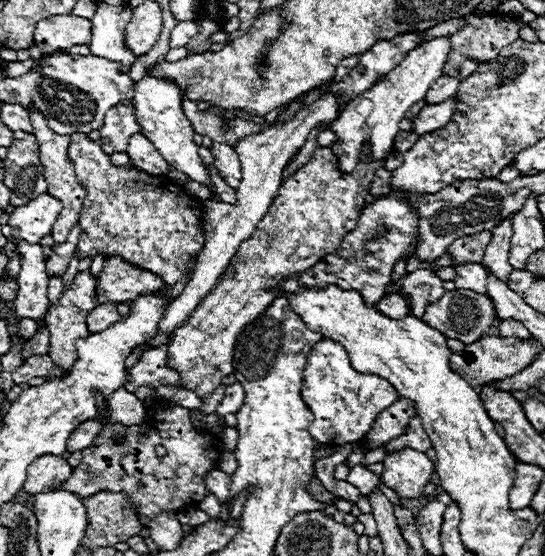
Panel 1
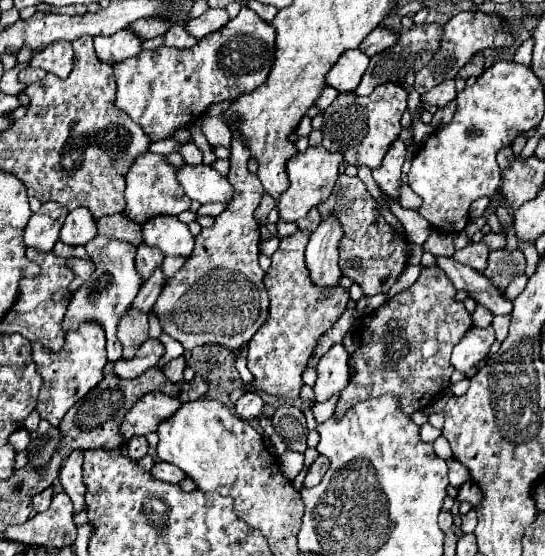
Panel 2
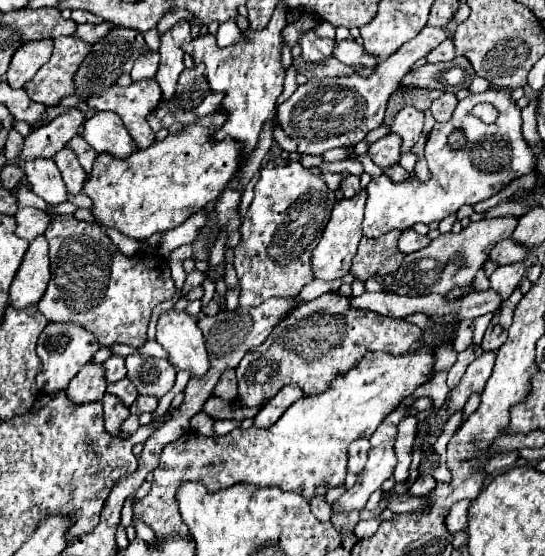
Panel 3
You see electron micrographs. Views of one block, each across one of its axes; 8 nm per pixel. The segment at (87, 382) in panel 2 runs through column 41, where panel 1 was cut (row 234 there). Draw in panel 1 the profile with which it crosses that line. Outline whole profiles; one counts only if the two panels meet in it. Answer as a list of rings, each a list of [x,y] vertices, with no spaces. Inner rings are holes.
[[[396,194],[386,198],[376,198],[376,202],[364,208],[356,228],[344,236],[340,248],[334,254],[322,258],[316,266],[312,266],[302,274],[302,284],[316,286],[316,288],[324,284],[338,284],[344,290],[362,292],[368,304],[376,304],[380,298],[384,298],[384,286],[390,284],[390,274],[394,264],[402,258],[404,252],[410,252],[414,248],[416,234],[418,234],[416,212],[408,210],[408,206]],[[380,226],[390,226],[392,232],[390,236],[372,242]]]

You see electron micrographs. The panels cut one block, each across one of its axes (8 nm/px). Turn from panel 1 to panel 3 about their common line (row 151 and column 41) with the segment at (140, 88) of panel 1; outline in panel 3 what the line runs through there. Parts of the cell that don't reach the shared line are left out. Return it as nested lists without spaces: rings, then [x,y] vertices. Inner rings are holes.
[[[34,158],[26,160],[22,166],[28,182],[32,184],[32,192],[44,198],[48,204],[60,204],[66,202],[66,186],[60,176],[60,170],[54,162],[54,158]]]

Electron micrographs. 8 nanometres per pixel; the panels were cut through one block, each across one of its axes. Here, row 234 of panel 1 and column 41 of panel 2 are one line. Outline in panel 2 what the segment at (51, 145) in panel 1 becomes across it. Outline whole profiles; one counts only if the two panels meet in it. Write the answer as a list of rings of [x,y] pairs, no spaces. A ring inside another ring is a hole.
[[[54,42],[54,44],[50,44],[50,48],[44,48],[42,52],[34,54],[30,66],[44,68],[50,74],[66,78],[74,68],[74,58],[76,58],[76,54],[70,44]]]

